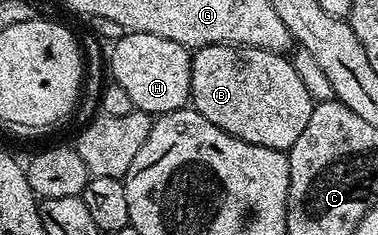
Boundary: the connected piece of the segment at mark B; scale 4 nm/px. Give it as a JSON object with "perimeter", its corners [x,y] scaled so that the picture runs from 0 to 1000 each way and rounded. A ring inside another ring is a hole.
{"perimeter":[[[566,187],[526,200],[508,230],[503,374],[505,447],[534,494],[545,494],[556,528],[587,545],[630,596],[651,596],[693,630],[725,630],[754,647],[778,613],[778,596],[788,596],[788,579],[799,579],[799,545],[810,545],[831,447],[831,426],[810,357],[799,357],[799,323],[788,323],[783,268],[770,243],[669,196]]]}

